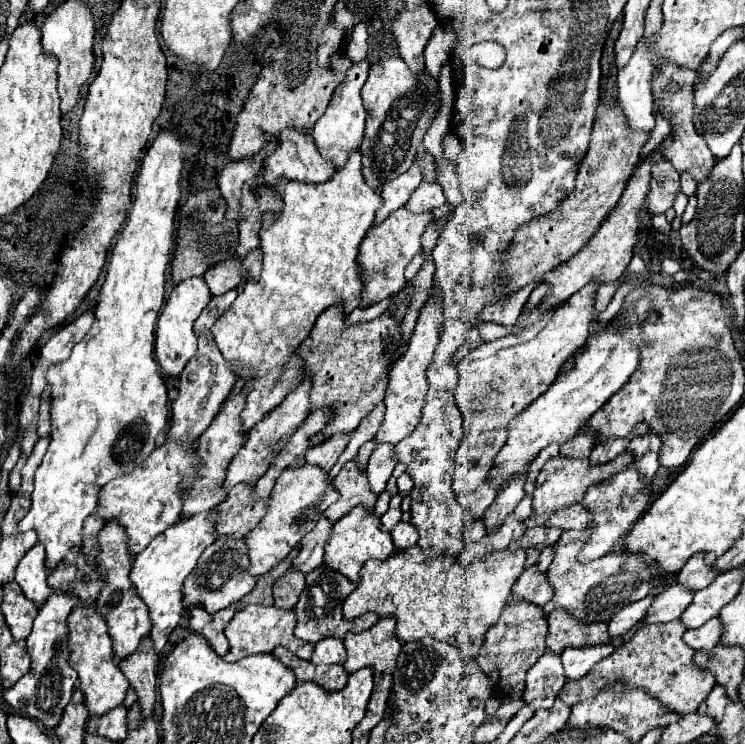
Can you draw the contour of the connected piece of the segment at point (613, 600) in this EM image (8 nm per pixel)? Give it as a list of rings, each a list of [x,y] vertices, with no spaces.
[[[589,529],[583,531],[563,531],[555,543],[555,557],[549,565],[547,579],[555,591],[553,599],[543,605],[543,613],[549,615],[553,609],[561,607],[569,615],[577,617],[585,625],[589,623],[609,623],[611,617],[623,607],[643,599],[651,591],[651,569],[643,559],[631,553],[609,553],[591,563],[579,563],[577,553],[589,539]]]

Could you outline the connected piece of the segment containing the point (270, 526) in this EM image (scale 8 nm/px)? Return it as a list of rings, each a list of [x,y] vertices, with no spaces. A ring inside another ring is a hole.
[[[303,465],[299,469],[287,469],[285,473],[281,473],[275,479],[273,491],[269,495],[267,513],[263,515],[259,525],[251,529],[245,537],[247,555],[249,555],[247,573],[259,577],[271,571],[297,547],[301,537],[309,533],[315,527],[315,523],[321,519],[319,515],[335,501],[337,501],[337,491],[331,487],[331,481],[327,481],[327,471],[319,467]]]

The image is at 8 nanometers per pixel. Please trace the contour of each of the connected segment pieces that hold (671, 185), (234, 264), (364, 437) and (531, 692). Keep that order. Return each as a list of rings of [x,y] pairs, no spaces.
[[[665,169],[665,183],[653,183],[649,189],[649,197],[645,197],[647,201],[647,209],[651,215],[661,215],[665,213],[669,207],[673,207],[673,199],[679,193],[679,177],[677,179],[667,179],[667,169]]]
[[[237,257],[227,259],[225,263],[219,263],[211,269],[207,269],[207,273],[203,275],[205,283],[209,285],[209,291],[213,297],[227,293],[229,289],[235,289],[239,283],[243,283],[243,267],[241,261]]]
[[[383,402],[375,405],[373,411],[369,411],[369,417],[365,417],[361,421],[359,429],[355,429],[355,431],[351,433],[351,441],[349,441],[347,449],[343,451],[343,455],[337,459],[337,463],[335,463],[333,467],[337,467],[337,465],[343,467],[347,461],[351,461],[351,459],[357,455],[359,447],[361,447],[363,443],[367,443],[367,441],[375,435],[375,431],[379,429],[379,423],[383,421],[383,411],[385,411],[385,405],[383,405]]]
[[[545,653],[529,671],[527,687],[523,693],[525,705],[531,709],[551,709],[557,693],[565,685],[561,659],[553,653]]]

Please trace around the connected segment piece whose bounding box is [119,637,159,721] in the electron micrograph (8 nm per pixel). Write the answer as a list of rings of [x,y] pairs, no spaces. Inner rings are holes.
[[[145,637],[137,651],[121,659],[119,669],[129,677],[129,685],[137,693],[137,703],[141,707],[141,721],[153,713],[155,695],[157,695],[157,663],[159,657],[153,651],[153,641]]]

